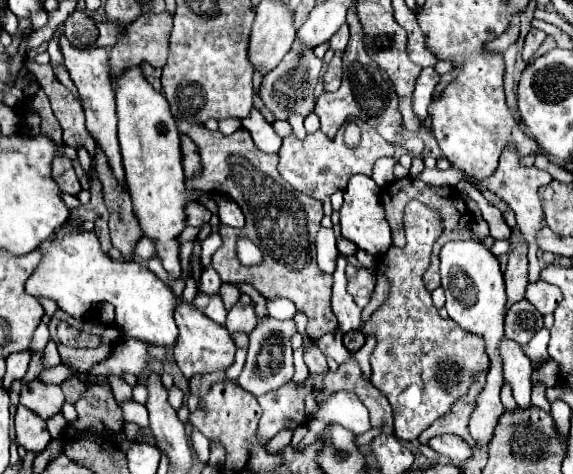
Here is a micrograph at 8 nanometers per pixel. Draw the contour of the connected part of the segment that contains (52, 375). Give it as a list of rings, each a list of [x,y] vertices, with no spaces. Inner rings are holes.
[[[54,366],[54,368],[48,368],[46,372],[40,374],[40,378],[46,378],[46,382],[56,382],[56,384],[62,384],[66,380],[66,376],[76,376],[74,372],[70,372],[66,366]]]

